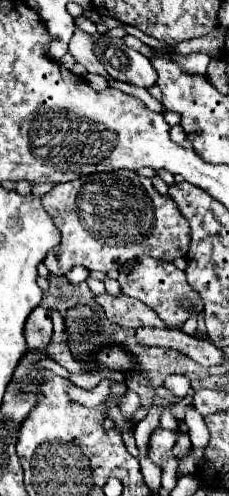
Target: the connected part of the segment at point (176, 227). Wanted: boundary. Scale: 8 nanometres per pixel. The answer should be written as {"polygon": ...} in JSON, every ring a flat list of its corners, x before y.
{"polygon":[[134,171,94,173,56,185,42,197,42,205,46,205,62,235,60,243,44,259,52,275,64,275,76,265,108,273,140,255,162,261,188,255,190,225,178,211,176,201,170,195,160,195,150,179]]}

